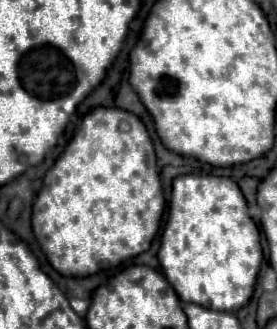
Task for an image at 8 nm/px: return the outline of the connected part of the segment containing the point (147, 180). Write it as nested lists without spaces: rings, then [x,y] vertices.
[[[96,107],[84,117],[82,127],[66,145],[64,153],[46,171],[42,187],[32,205],[32,231],[48,261],[62,275],[84,277],[104,265],[118,265],[124,259],[146,251],[160,227],[164,195],[156,167],[154,147],[142,121],[124,109]]]

